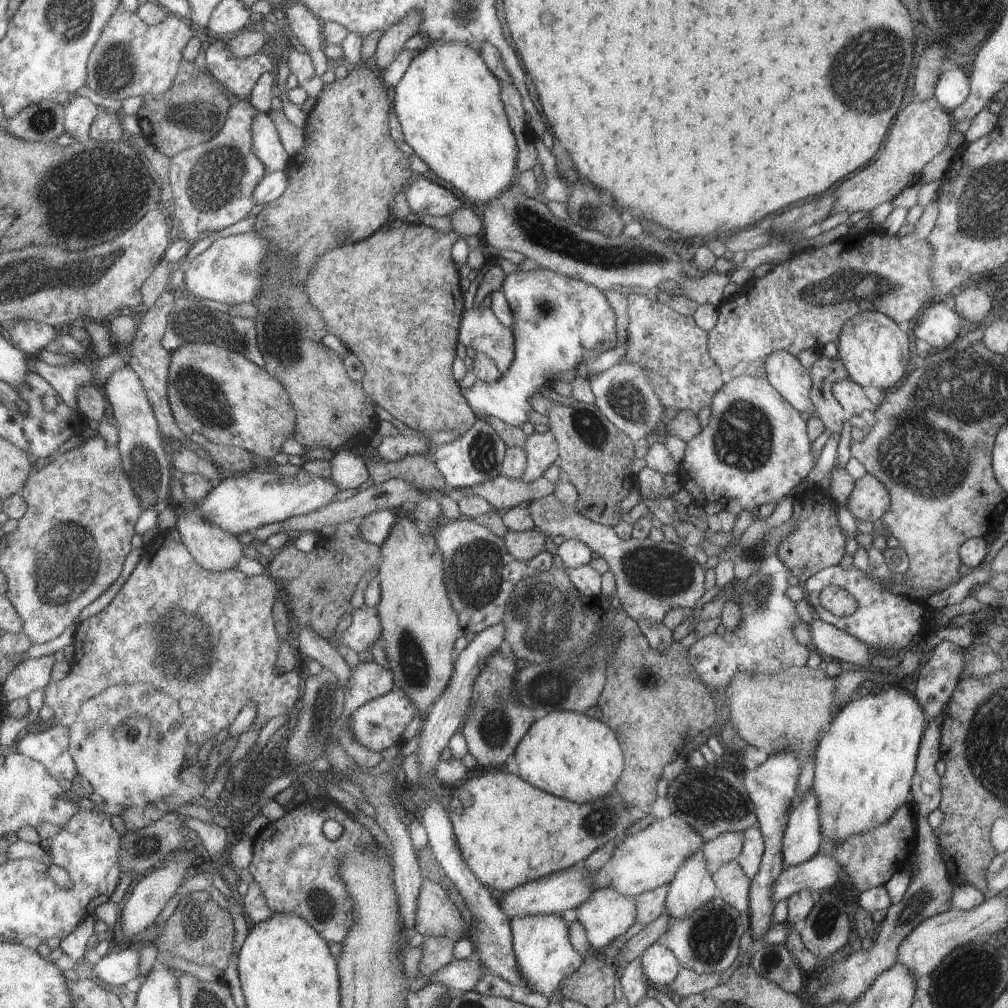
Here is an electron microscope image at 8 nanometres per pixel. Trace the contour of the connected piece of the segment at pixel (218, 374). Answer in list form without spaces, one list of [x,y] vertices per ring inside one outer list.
[[[217,344],[183,346],[173,354],[169,372],[169,394],[177,424],[187,436],[191,432],[197,432],[215,444],[227,444],[229,448],[239,446],[249,454],[259,454],[267,460],[273,460],[281,452],[281,444],[289,436],[295,436],[297,410],[295,406],[291,406],[287,390],[267,370],[253,364],[247,356],[241,356],[235,350]]]

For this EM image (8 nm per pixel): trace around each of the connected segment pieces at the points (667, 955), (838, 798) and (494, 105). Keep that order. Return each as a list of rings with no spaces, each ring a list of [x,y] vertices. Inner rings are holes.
[[[659,942],[643,954],[643,978],[653,988],[667,990],[667,986],[677,980],[681,970],[683,964],[679,962],[679,956],[675,956],[673,950]]]
[[[879,686],[871,694],[863,692],[857,700],[847,702],[817,742],[813,788],[809,788],[801,802],[789,812],[781,842],[783,868],[789,864],[807,862],[811,856],[815,856],[819,852],[821,836],[829,838],[831,842],[843,842],[849,836],[869,832],[891,820],[895,810],[905,804],[905,796],[911,794],[917,752],[925,726],[927,718],[923,714],[923,708],[915,694],[907,694],[907,690]]]
[[[457,42],[429,46],[429,50],[413,58],[401,82],[393,88],[393,100],[395,112],[403,124],[405,142],[435,172],[437,178],[455,186],[469,206],[481,210],[517,186],[519,140],[511,128],[507,104],[503,102],[503,82],[489,68],[487,60],[483,60],[479,48]]]

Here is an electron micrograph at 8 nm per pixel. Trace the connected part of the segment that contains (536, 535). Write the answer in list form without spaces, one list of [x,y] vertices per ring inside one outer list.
[[[537,528],[537,530],[529,530],[529,532],[509,530],[505,534],[505,542],[517,560],[529,562],[529,560],[535,560],[535,556],[539,556],[541,552],[545,552],[547,540],[545,540],[545,532],[541,532]]]

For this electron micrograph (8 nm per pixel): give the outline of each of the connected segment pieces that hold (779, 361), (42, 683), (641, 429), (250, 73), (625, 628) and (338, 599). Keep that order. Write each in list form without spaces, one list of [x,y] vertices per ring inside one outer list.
[[[771,352],[765,358],[765,376],[763,376],[795,410],[803,410],[813,416],[815,406],[811,402],[811,374],[797,362],[793,354]]]
[[[45,656],[39,660],[29,658],[25,664],[19,664],[3,684],[5,702],[9,704],[13,700],[27,698],[41,688],[49,688],[49,684],[53,684],[51,670],[55,662],[55,656]]]
[[[621,362],[619,366],[611,368],[609,372],[591,378],[591,384],[593,384],[593,392],[597,396],[597,406],[619,430],[627,432],[635,442],[641,438],[653,440],[651,434],[663,422],[667,408],[663,406],[663,402],[655,390],[655,384],[645,368],[641,368],[639,364]]]
[[[221,38],[209,46],[205,52],[207,72],[219,80],[229,92],[239,96],[239,100],[249,98],[253,86],[265,72],[275,70],[275,62],[267,54],[255,54],[251,58],[239,58],[231,48],[229,42]]]
[[[611,608],[607,612],[607,620],[613,624],[613,628],[619,628],[623,634],[621,646],[617,648],[615,654],[609,656],[611,666],[607,674],[607,686],[599,700],[599,706],[603,710],[603,720],[619,732],[619,740],[623,744],[623,754],[625,754],[625,770],[617,784],[617,796],[623,802],[627,802],[627,806],[641,808],[647,812],[647,816],[653,816],[651,812],[657,800],[657,784],[655,784],[657,776],[661,776],[665,764],[681,758],[681,750],[685,748],[685,744],[691,744],[693,736],[715,726],[717,706],[711,700],[707,684],[701,680],[699,672],[693,666],[689,648],[685,648],[681,642],[671,642],[669,648],[663,652],[653,650],[643,632],[639,630],[637,620],[629,616],[627,610]]]
[[[353,520],[335,526],[333,538],[319,538],[309,554],[301,554],[293,544],[287,544],[281,554],[269,562],[269,570],[277,582],[283,582],[283,592],[289,594],[287,606],[291,606],[289,610],[293,610],[301,628],[311,626],[323,638],[333,640],[341,618],[347,614],[353,616],[351,598],[359,580],[367,570],[379,568],[381,558],[383,548],[363,540],[363,520]]]

